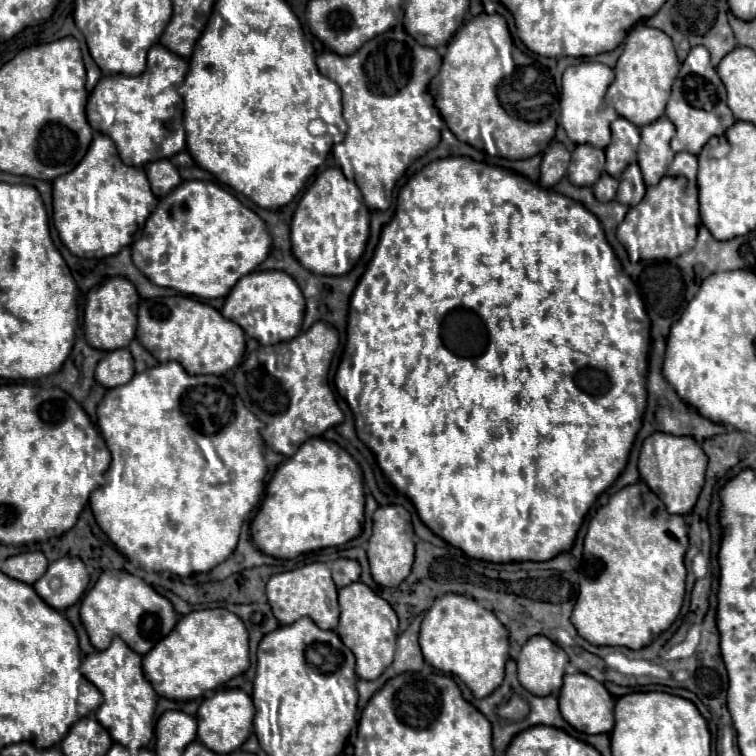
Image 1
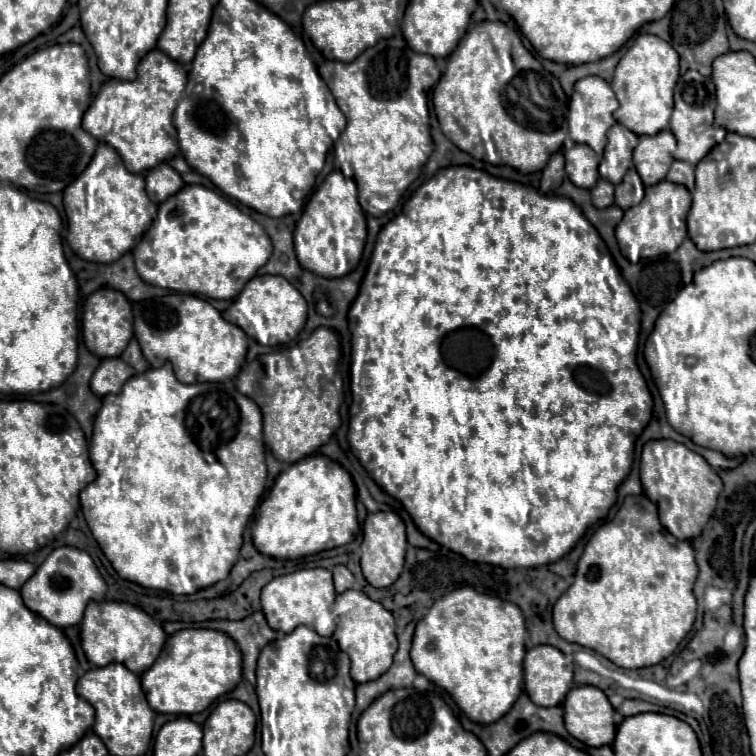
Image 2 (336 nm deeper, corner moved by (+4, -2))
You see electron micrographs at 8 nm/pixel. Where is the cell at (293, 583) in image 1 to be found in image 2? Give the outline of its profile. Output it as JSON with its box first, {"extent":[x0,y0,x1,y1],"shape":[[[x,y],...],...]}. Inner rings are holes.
{"extent":[262,568,336,636],"shape":[[[304,568],[268,582],[262,588],[262,610],[272,630],[292,632],[296,626],[304,624],[320,636],[332,636],[336,626],[336,614],[332,608],[334,598],[336,592],[332,584],[332,574],[326,568]]]}

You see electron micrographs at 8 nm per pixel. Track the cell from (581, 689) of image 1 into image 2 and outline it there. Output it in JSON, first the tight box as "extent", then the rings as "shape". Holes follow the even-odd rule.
{"extent":[562,686,614,746],"shape":[[[574,686],[562,704],[566,730],[586,746],[614,742],[614,708],[596,686]]]}

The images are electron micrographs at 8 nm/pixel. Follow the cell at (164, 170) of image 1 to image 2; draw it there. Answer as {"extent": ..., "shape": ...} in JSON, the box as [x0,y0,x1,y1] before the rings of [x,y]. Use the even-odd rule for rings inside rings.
{"extent":[146,164,184,204],"shape":[[[160,164],[146,174],[146,192],[154,204],[164,202],[164,198],[176,194],[182,186],[184,186],[184,182],[182,182],[180,174],[174,168],[170,168],[168,164]]]}

